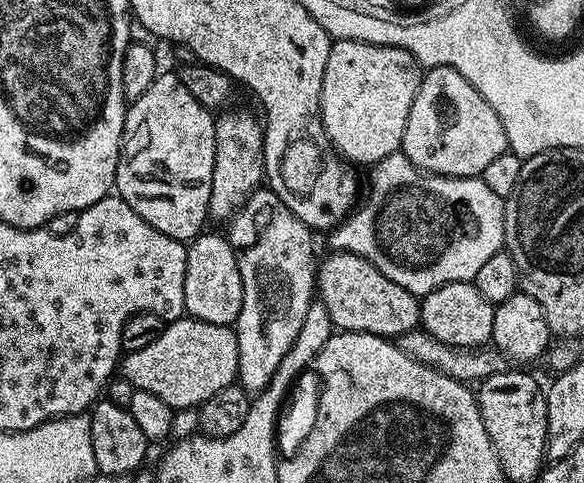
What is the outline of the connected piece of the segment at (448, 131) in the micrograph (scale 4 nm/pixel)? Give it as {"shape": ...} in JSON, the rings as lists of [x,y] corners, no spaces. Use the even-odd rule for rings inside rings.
{"shape":[[[453,66],[424,71],[401,137],[400,153],[413,166],[427,174],[475,178],[506,150],[507,139],[499,116],[462,74]]]}

